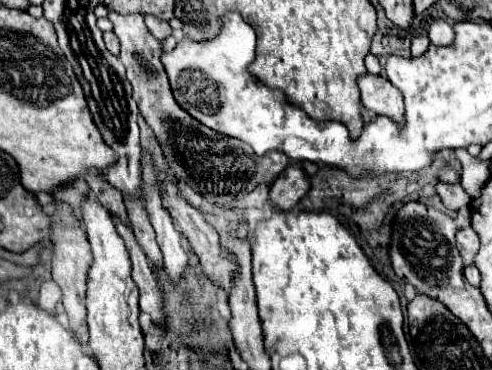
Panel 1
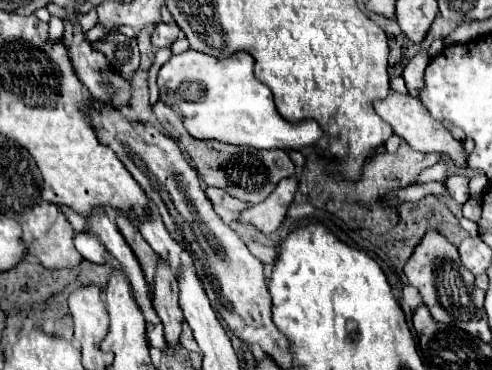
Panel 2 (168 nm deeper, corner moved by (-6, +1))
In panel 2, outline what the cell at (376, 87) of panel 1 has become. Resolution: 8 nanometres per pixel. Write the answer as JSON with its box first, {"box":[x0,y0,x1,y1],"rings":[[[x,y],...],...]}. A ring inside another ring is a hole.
{"box":[376,92,468,168],"rings":[[[390,92],[388,98],[376,102],[376,112],[380,118],[384,118],[392,126],[394,134],[404,138],[414,150],[438,152],[438,154],[448,156],[458,168],[468,168],[468,154],[464,150],[464,144],[460,140],[456,140],[436,118],[432,118],[430,112],[422,106],[422,102],[416,100],[414,96],[408,96],[408,94],[402,96],[402,94]]]}

